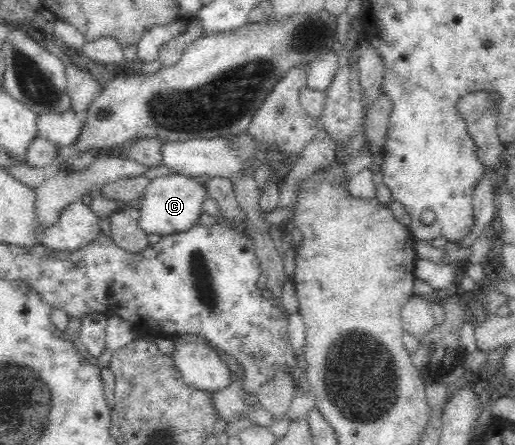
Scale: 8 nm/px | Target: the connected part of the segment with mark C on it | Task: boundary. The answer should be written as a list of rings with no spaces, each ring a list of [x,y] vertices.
[[[172,173],[149,180],[148,187],[139,200],[139,222],[146,233],[161,236],[182,233],[198,224],[203,214],[202,203],[208,199],[208,187],[204,180],[194,176]]]

